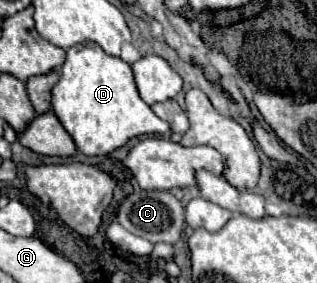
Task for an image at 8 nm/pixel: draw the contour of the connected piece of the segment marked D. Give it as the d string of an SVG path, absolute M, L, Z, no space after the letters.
M99 45L67 49L61 79L53 87L53 111L83 155L109 155L139 135L163 135L171 127L139 97L133 69L121 57L107 55Z

